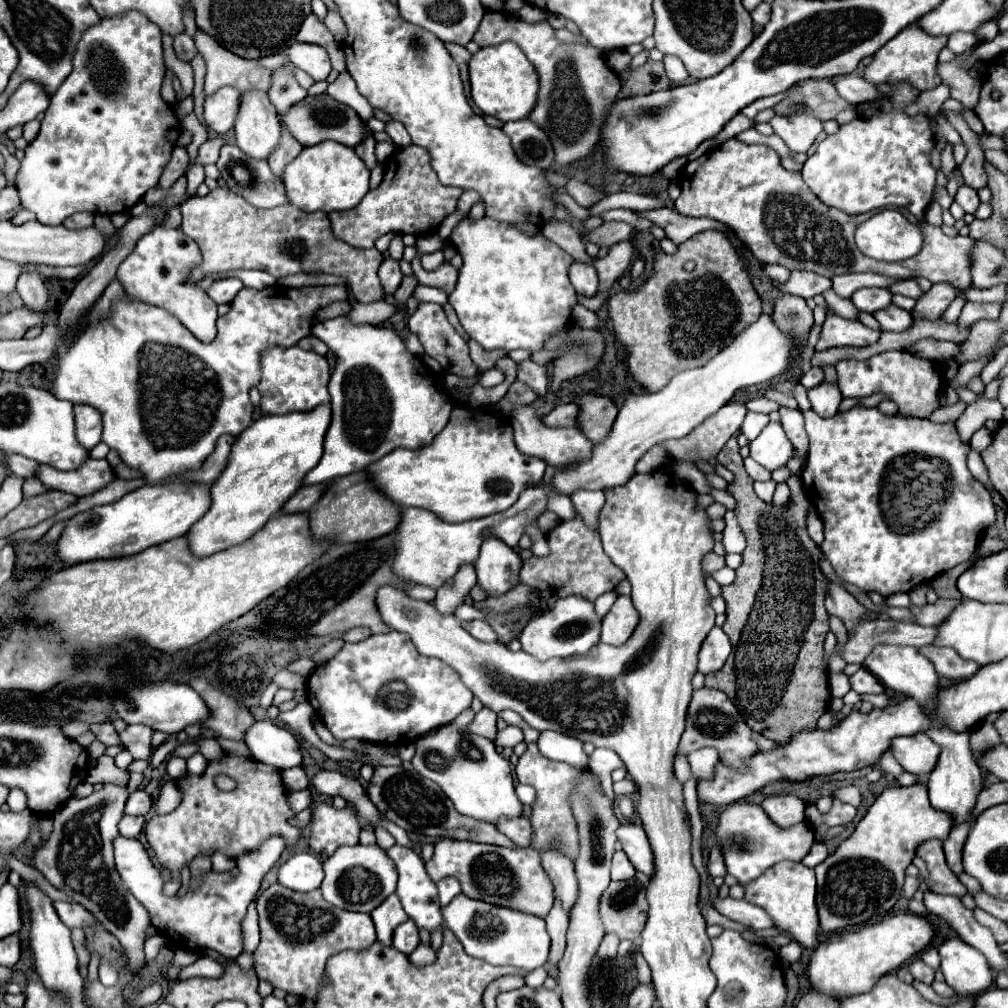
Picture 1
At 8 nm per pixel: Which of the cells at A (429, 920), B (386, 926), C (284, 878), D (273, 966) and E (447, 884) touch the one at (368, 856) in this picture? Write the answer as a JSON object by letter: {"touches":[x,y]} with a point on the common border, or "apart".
{"A":{"touches":[396,869]},"B":{"touches":[381,902]},"C":{"touches":[323,873]},"D":{"touches":[339,907]},"E":"apart"}

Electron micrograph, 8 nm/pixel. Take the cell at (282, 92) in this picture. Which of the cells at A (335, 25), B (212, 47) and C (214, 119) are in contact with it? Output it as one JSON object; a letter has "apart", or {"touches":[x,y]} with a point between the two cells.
{"A":"apart","B":{"touches":[271,82]},"C":"apart"}

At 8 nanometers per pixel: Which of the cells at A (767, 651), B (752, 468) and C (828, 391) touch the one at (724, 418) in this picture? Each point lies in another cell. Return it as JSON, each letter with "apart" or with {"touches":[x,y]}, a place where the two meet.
{"A":{"touches":[725,442]},"B":"apart","C":"apart"}

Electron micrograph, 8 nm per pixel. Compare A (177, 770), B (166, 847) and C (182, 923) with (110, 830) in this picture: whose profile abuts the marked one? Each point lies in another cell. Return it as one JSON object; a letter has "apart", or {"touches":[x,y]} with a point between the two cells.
{"A":"apart","B":"apart","C":{"touches":[124,883]}}

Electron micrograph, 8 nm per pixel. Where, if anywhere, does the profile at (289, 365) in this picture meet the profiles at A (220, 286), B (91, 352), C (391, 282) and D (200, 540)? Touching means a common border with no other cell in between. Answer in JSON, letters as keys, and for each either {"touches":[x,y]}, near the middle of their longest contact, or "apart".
{"A":"apart","B":{"touches":[263,351]},"C":"apart","D":{"touches":[296,411]}}

